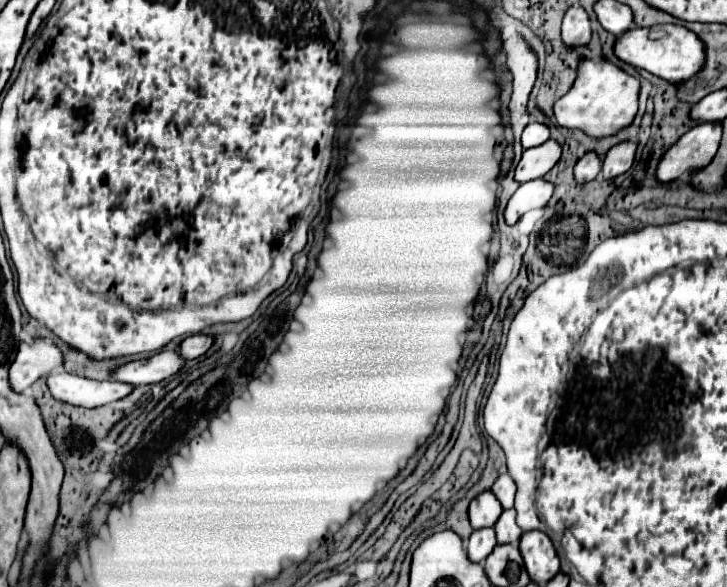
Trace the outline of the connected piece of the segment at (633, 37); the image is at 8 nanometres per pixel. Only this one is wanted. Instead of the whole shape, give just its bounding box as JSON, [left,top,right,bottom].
[615,24,705,84]

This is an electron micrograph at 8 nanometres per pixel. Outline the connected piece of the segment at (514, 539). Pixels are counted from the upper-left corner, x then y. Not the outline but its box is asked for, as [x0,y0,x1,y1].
[495,508,523,544]

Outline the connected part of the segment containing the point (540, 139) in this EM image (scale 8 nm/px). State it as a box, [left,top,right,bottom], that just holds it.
[521,122,549,148]

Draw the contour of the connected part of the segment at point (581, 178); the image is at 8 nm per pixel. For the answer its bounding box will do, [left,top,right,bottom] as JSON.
[575,152,601,182]

